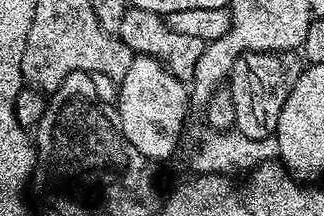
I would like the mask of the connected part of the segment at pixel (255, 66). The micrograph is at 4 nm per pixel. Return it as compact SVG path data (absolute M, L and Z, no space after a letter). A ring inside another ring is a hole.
M294 50L247 51L243 54L230 69L228 77L228 89L236 108L234 124L236 131L253 140L263 140L274 136L278 130L280 110L284 110L284 102L288 102L288 94L292 94L292 86L296 86L303 67L299 53Z

